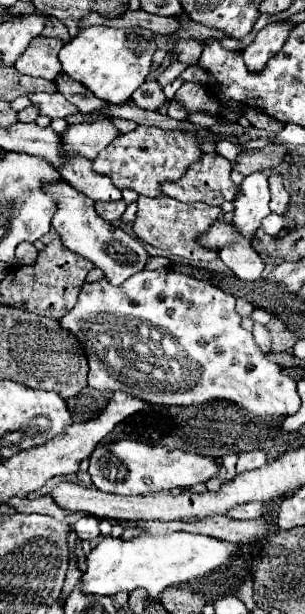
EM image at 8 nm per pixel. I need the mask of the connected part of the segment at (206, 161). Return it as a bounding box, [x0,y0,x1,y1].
[163,155,239,205]

